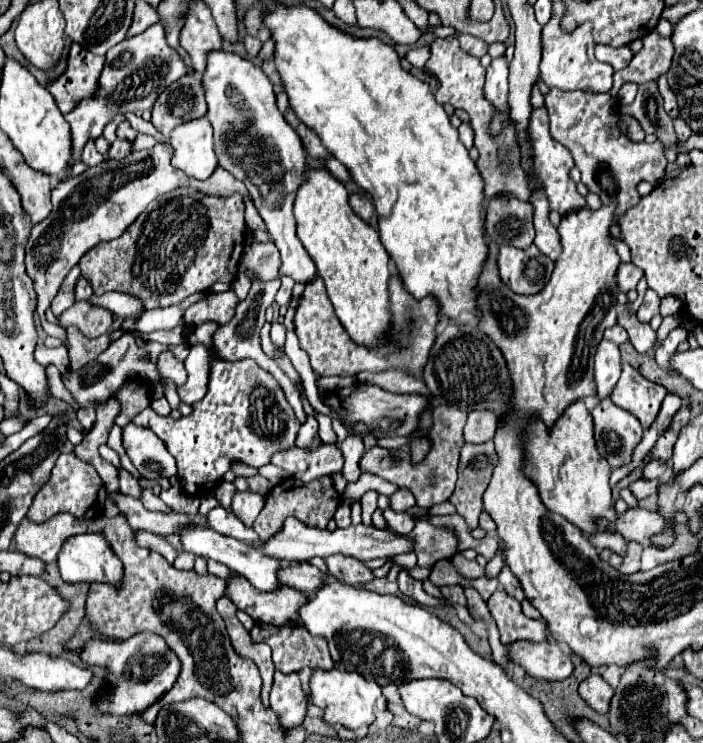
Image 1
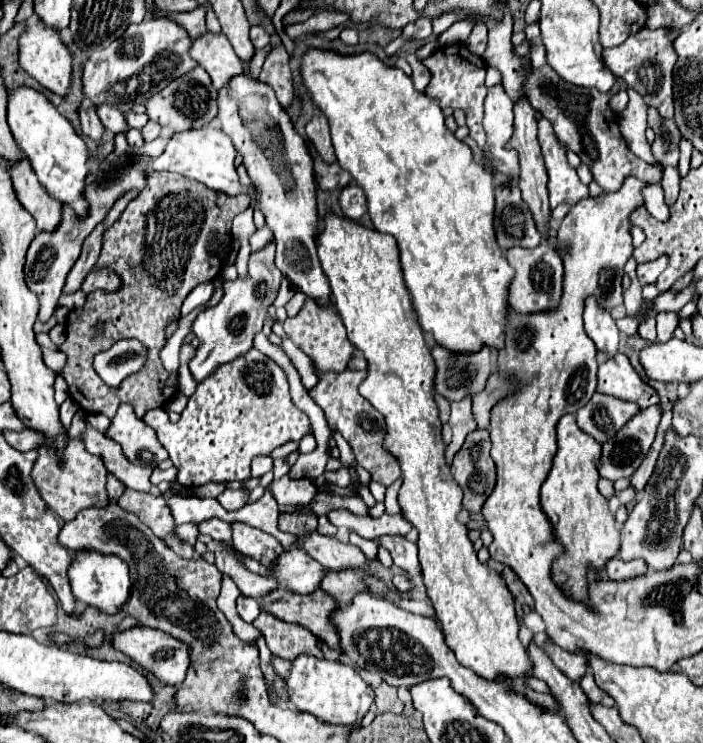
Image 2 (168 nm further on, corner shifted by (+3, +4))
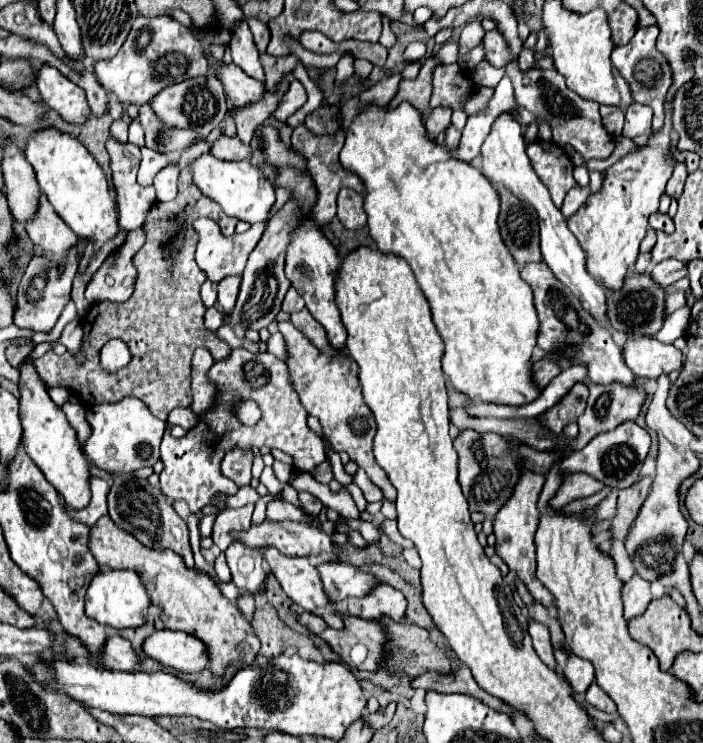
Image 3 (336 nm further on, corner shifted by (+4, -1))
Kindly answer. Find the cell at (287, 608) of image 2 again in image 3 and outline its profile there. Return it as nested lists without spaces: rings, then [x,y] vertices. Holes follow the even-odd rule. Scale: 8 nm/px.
[[[303,612],[301,616],[297,616],[299,622],[303,626],[307,626],[311,632],[315,632],[317,636],[321,636],[323,640],[327,640],[331,644],[331,648],[355,670],[369,670],[369,672],[377,672],[381,670],[381,660],[385,658],[385,632],[381,632],[381,626],[377,622],[371,620],[361,620],[361,618],[353,618],[353,616],[345,616],[345,630],[333,630],[325,624],[323,618]]]

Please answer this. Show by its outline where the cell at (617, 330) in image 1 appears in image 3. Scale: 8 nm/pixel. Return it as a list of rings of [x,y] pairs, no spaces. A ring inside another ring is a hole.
[[[677,290],[677,292],[673,292],[673,294],[669,294],[667,296],[667,314],[671,314],[671,312],[675,312],[677,308],[681,308],[681,306],[685,306],[685,290]]]

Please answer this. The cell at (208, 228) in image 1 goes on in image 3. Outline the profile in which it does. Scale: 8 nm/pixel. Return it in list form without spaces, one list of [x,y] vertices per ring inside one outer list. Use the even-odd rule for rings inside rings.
[[[185,168],[179,176],[177,198],[171,202],[153,204],[147,214],[143,226],[147,232],[147,242],[133,258],[133,264],[139,272],[133,298],[123,304],[101,302],[91,308],[93,320],[89,322],[91,328],[83,344],[87,354],[85,364],[77,364],[69,352],[57,356],[51,350],[35,360],[33,364],[43,382],[75,392],[85,408],[93,408],[95,404],[103,402],[117,402],[123,396],[133,394],[149,406],[153,416],[167,420],[173,408],[191,406],[191,358],[195,348],[209,348],[215,360],[225,360],[225,356],[231,352],[231,346],[203,324],[205,306],[201,302],[199,288],[207,276],[195,264],[197,232],[191,226],[191,220],[201,216],[217,220],[221,228],[235,228],[237,224],[237,218],[227,216],[217,202],[199,192],[199,188],[193,184],[189,168]],[[111,338],[125,340],[133,360],[117,372],[97,372],[99,350]]]

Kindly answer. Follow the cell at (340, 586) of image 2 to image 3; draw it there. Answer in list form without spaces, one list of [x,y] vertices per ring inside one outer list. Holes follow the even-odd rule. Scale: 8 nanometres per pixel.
[[[381,584],[373,590],[373,594],[365,598],[347,598],[347,612],[355,618],[365,618],[365,620],[381,620],[381,616],[389,616],[391,620],[403,622],[405,610],[407,610],[407,600],[405,596],[391,588],[389,584]]]

